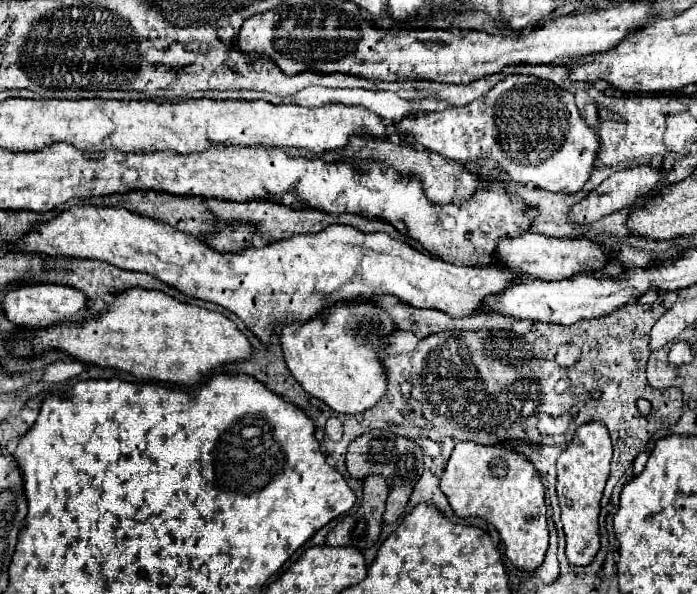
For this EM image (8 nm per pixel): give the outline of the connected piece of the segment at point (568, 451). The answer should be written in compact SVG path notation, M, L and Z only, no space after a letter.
M587 422L579 426L573 440L557 458L557 496L561 504L561 522L567 538L567 558L573 566L587 566L599 552L599 502L609 478L609 462L613 456L607 426Z

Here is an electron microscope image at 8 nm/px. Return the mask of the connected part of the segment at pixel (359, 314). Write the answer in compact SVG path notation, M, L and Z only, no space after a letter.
M347 302L345 306L331 304L327 308L329 308L327 320L323 320L321 314L317 314L305 324L293 322L281 328L281 346L283 346L285 362L293 378L301 384L301 388L307 394L319 398L335 412L359 414L365 412L367 408L373 408L385 394L387 378L385 378L383 364L377 358L377 352L387 344L389 334L393 334L393 322L389 320L389 316L381 306L375 306L371 302Z

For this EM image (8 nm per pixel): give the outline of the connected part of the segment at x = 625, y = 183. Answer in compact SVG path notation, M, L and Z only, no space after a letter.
M639 164L635 168L627 168L627 170L617 170L613 176L609 176L599 188L595 188L591 194L587 194L587 198L583 198L579 204L573 206L571 210L571 220L575 224L591 224L595 220L599 220L601 216L607 216L611 212L617 212L629 204L633 204L637 198L645 196L651 188L657 186L657 182L661 182L665 178L663 174L663 164L659 166L659 170L653 170L651 164Z

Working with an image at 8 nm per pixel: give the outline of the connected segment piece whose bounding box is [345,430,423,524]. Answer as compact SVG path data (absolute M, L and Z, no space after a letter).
M371 430L363 436L359 436L357 440L351 442L347 456L347 472L353 478L367 478L371 474L381 474L387 482L389 482L389 498L387 498L387 510L383 514L385 522L397 522L401 518L401 514L405 512L407 500L413 492L415 482L421 478L423 474L423 450L419 444L401 438L389 430Z

